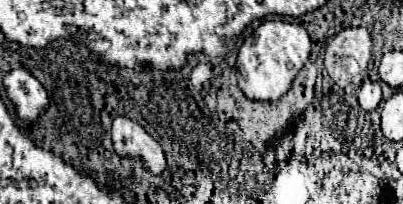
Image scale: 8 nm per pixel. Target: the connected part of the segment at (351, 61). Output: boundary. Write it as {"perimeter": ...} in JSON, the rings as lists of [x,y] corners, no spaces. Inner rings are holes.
{"perimeter":[[[349,27],[339,31],[325,49],[325,69],[339,87],[349,87],[349,85],[359,87],[363,77],[367,75],[369,59],[371,59],[371,35],[365,27]]]}

